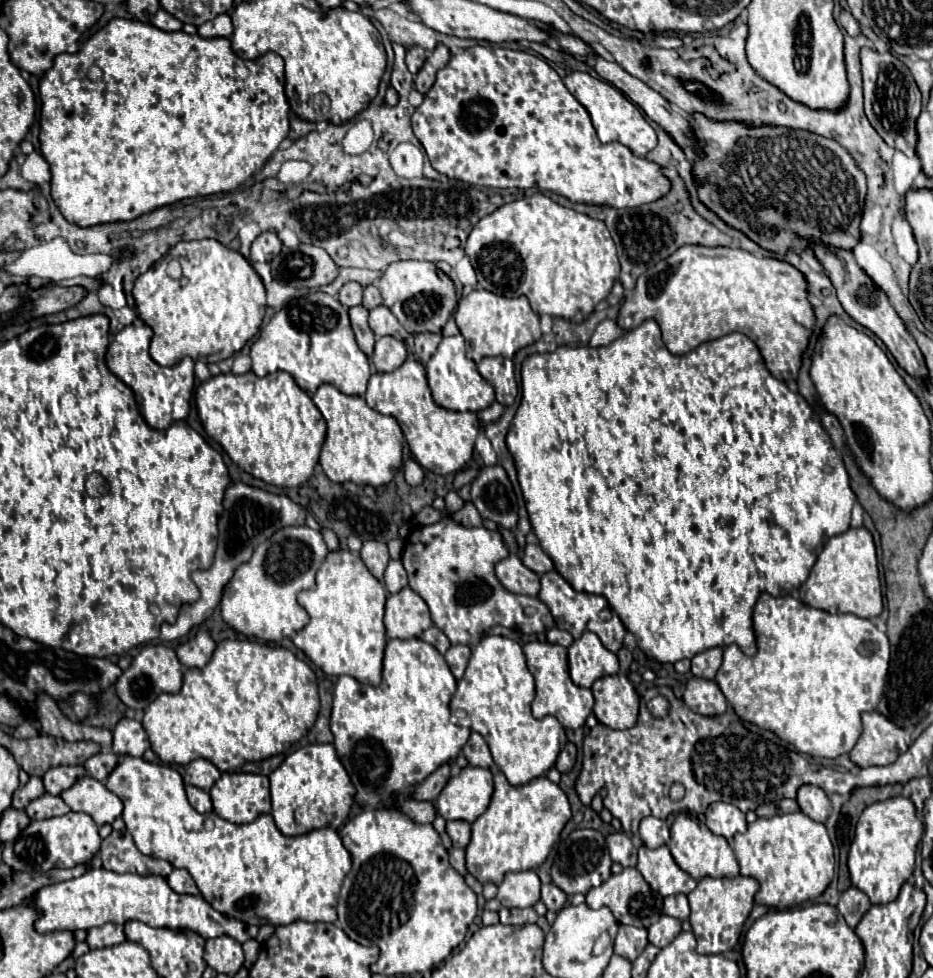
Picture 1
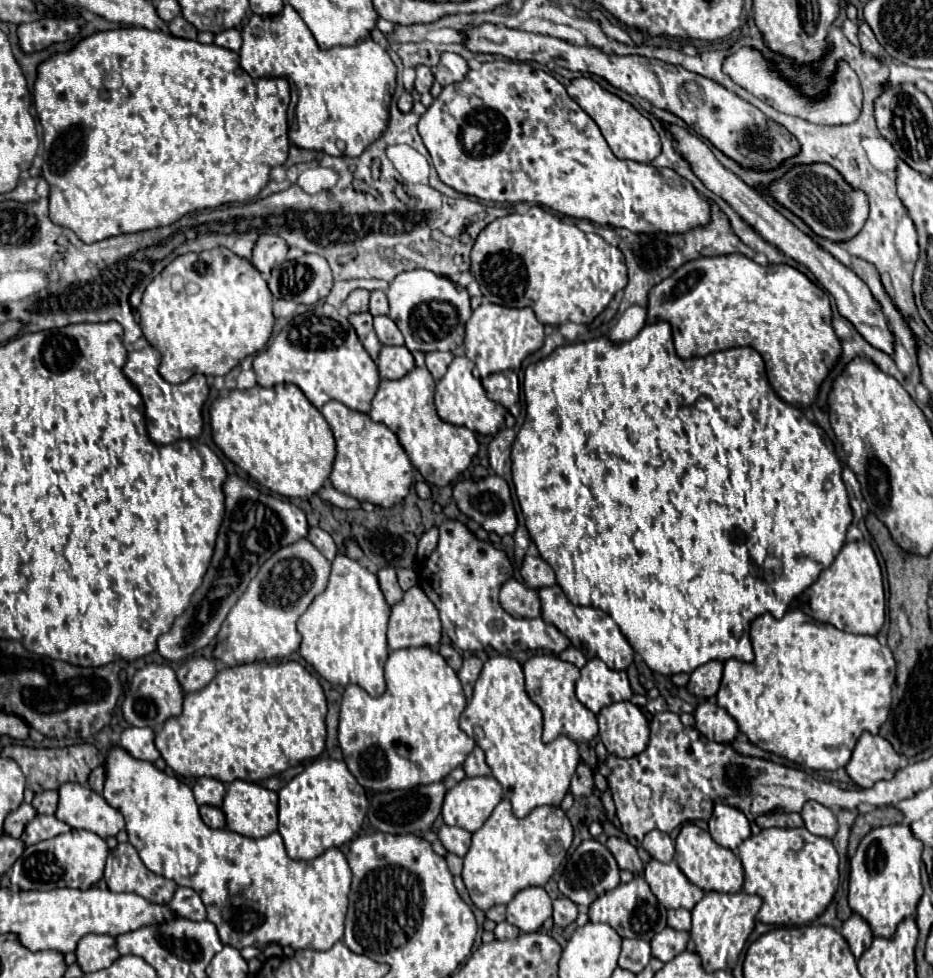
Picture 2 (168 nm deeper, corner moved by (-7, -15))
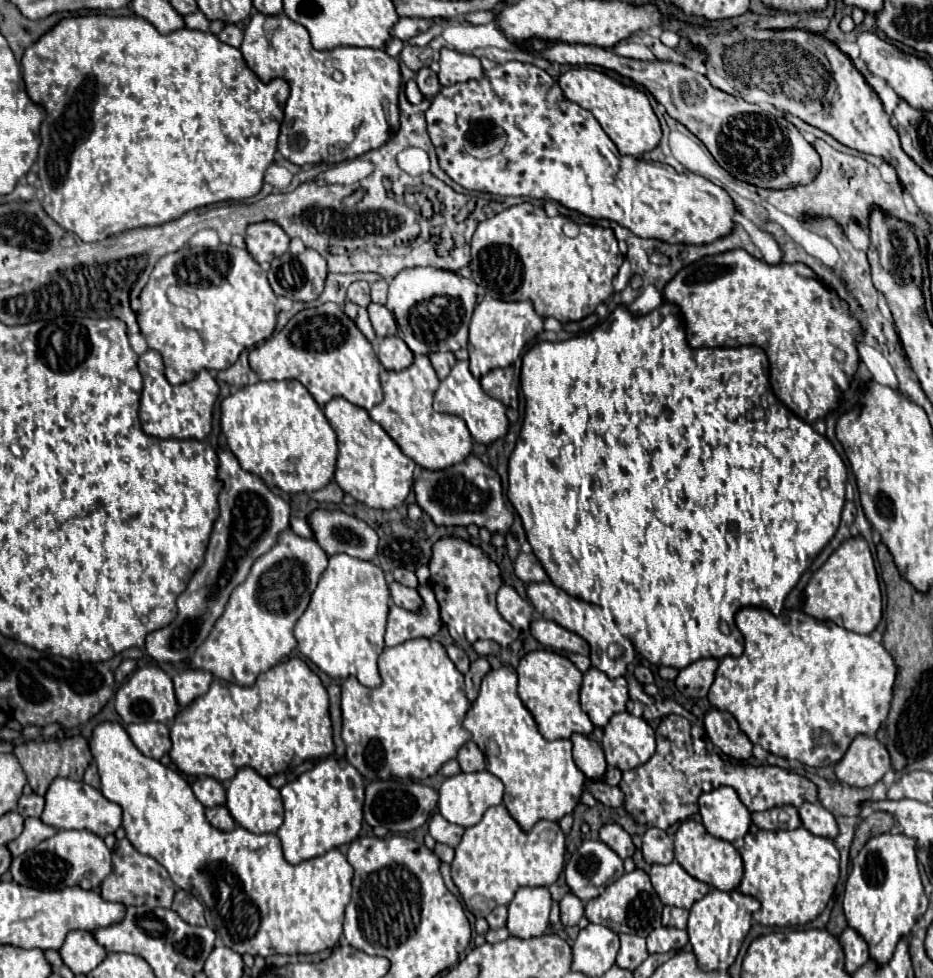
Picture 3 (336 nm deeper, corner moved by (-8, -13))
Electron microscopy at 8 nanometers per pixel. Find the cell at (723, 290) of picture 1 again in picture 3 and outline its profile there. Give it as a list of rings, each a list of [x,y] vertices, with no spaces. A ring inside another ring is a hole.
[[[734,249],[718,255],[708,255],[696,263],[680,269],[672,281],[662,289],[664,301],[680,307],[686,319],[686,339],[692,349],[702,347],[740,347],[758,345],[766,351],[770,361],[770,385],[776,397],[806,423],[826,417],[838,405],[838,395],[844,391],[856,373],[858,351],[856,339],[862,335],[858,321],[850,317],[848,305],[828,287],[824,287],[812,269],[804,263],[778,263],[770,265],[762,259],[752,257],[744,249]],[[842,349],[846,359],[838,363],[834,351]]]

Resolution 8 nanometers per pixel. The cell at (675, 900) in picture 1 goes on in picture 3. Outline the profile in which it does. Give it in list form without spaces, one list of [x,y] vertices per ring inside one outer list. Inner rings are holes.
[[[664,907],[662,913],[662,923],[678,929],[686,929],[688,923],[688,911],[686,909],[676,909],[676,907]]]

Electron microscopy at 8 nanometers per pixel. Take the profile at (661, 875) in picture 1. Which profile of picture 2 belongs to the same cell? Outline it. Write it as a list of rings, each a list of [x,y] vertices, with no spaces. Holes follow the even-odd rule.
[[[651,859],[645,865],[645,881],[649,883],[659,903],[665,905],[667,909],[685,907],[691,911],[705,895],[697,885],[693,885],[683,875],[683,871],[677,867],[675,861],[661,863]]]

